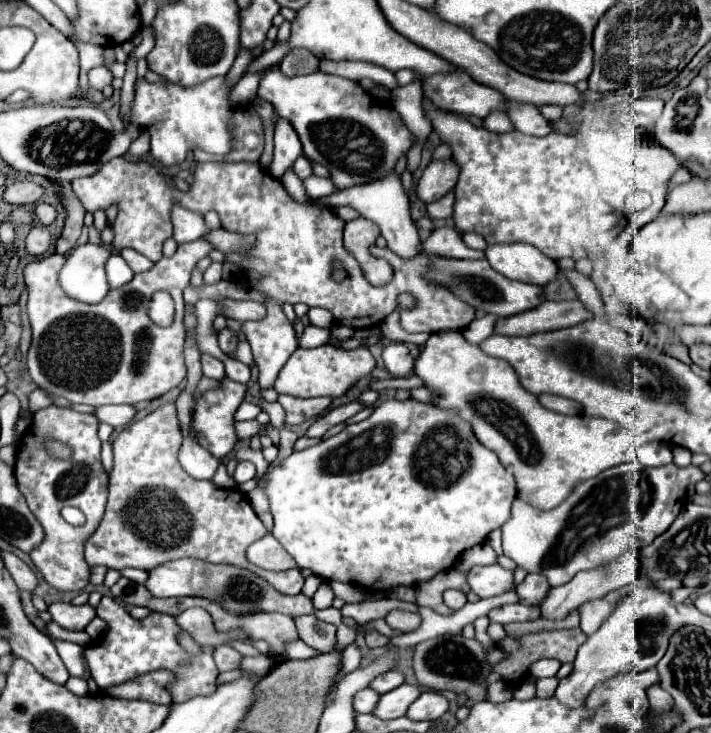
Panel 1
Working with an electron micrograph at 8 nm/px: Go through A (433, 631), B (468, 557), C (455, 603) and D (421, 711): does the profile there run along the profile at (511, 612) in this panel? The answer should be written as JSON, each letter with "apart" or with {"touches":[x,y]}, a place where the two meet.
{"A":{"touches":[502,605]},"B":"apart","C":"apart","D":"apart"}

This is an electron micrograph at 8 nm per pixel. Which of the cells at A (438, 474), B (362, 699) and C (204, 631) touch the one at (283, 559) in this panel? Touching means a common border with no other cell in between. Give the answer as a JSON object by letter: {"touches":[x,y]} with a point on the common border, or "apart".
{"A":{"touches":[285,549]},"B":"apart","C":"apart"}

